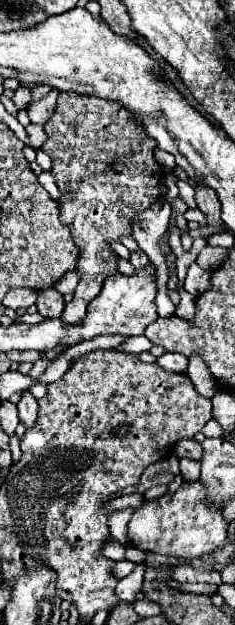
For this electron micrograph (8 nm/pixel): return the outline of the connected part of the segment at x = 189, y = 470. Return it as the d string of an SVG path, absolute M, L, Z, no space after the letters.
M180 459L180 473L182 473L184 483L196 481L200 477L200 463L192 459Z

